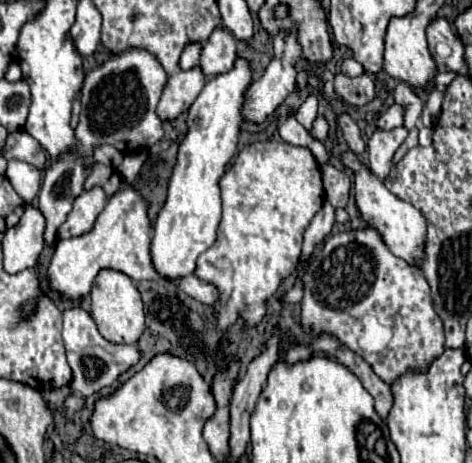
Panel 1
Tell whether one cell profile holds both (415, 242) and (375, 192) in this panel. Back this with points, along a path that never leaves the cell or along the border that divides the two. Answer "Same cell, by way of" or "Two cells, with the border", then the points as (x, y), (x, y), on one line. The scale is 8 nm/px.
Same cell, by way of (412, 242)

